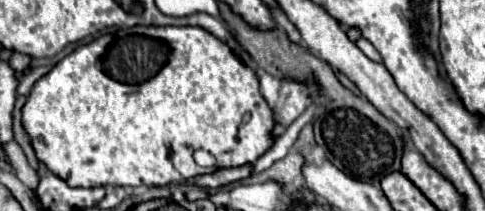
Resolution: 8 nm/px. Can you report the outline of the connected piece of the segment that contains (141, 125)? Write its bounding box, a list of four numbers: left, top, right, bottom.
[21,26,273,187]

